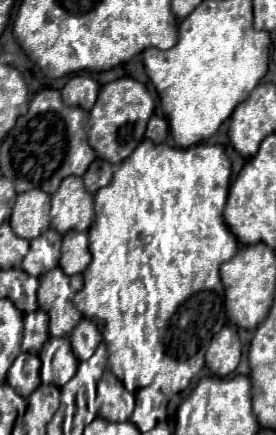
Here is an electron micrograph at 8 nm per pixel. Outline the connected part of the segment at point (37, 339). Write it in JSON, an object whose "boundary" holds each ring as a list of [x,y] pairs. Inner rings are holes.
{"boundary":[[[35,310],[23,318],[23,352],[37,354],[49,338],[49,316],[45,310]]]}

